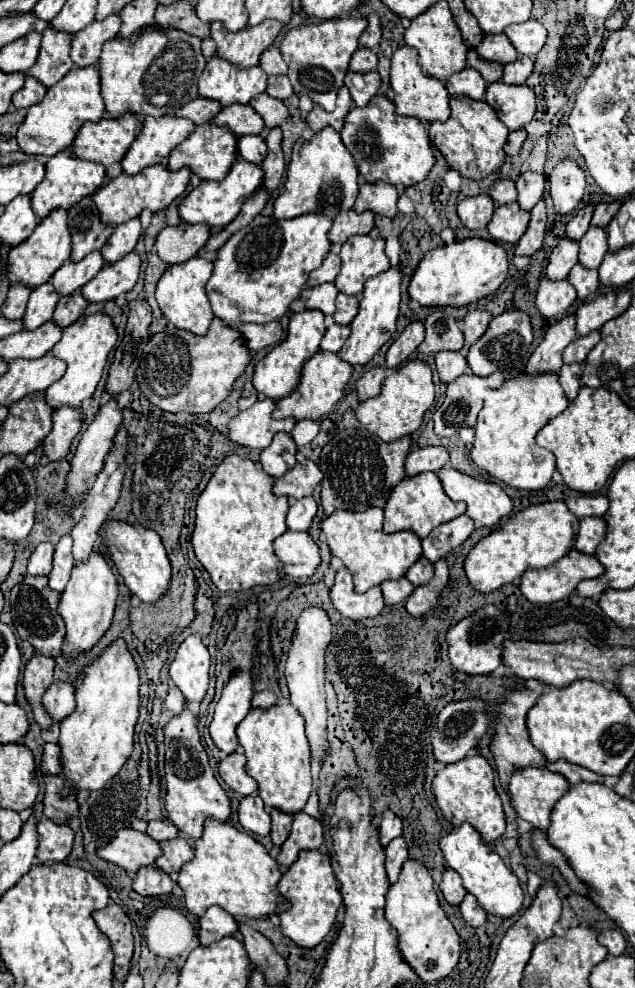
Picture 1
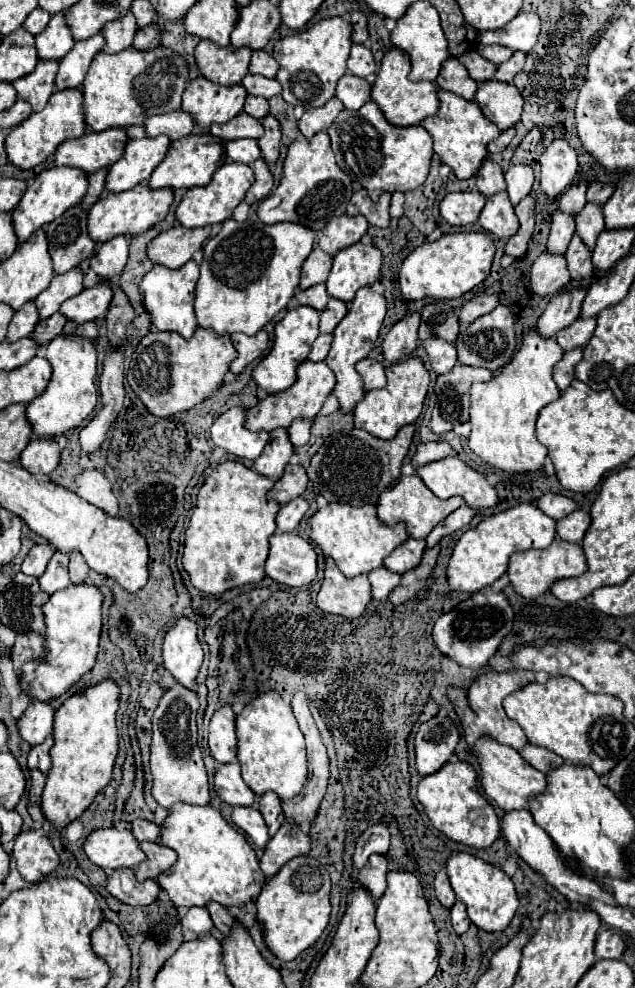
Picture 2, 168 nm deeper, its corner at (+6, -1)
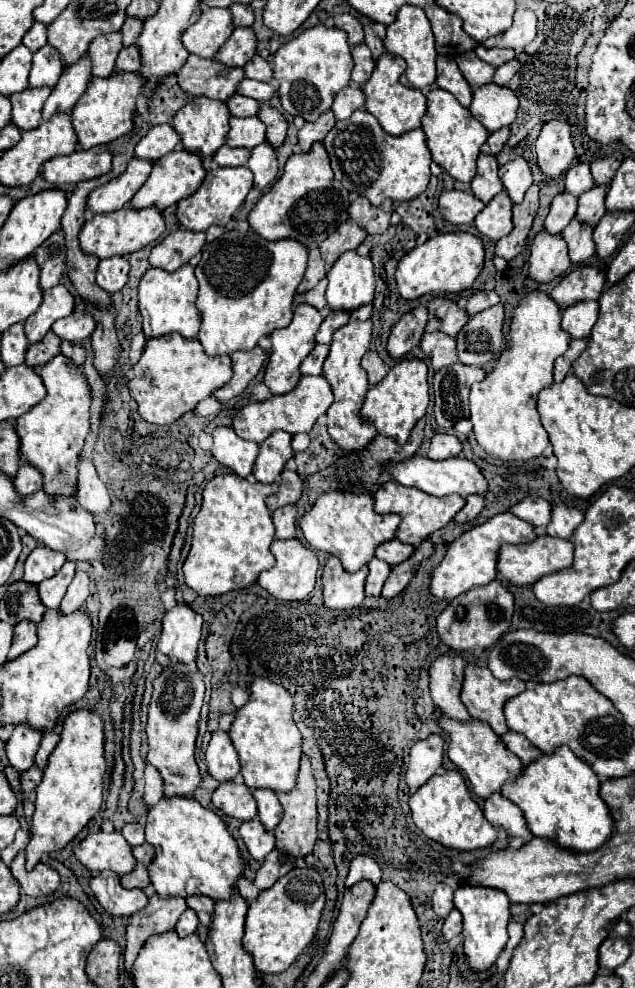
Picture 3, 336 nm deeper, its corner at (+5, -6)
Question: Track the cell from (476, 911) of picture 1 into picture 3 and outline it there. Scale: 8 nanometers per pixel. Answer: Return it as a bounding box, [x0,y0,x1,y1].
[442,908,462,940]

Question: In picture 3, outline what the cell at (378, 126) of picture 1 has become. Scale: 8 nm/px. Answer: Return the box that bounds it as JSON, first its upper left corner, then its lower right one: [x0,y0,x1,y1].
[324,110,432,206]

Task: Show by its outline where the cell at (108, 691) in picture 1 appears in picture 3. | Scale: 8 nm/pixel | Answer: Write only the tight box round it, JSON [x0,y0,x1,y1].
[26,708,104,870]

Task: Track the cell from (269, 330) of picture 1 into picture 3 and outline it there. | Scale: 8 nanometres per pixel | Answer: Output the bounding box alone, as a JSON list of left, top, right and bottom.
[214,346,266,402]

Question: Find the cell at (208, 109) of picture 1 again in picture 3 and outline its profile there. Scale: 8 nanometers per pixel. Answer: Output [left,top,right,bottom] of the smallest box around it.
[136,124,180,160]

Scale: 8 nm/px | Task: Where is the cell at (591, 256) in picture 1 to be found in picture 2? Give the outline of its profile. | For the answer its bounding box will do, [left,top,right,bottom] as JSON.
[575,203,605,249]

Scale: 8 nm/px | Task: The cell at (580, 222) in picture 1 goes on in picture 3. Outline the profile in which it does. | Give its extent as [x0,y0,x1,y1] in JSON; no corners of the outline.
[566,164,594,198]

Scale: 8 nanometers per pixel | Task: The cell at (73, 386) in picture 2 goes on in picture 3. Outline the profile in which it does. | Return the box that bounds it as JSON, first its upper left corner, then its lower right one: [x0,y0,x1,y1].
[16,354,90,496]

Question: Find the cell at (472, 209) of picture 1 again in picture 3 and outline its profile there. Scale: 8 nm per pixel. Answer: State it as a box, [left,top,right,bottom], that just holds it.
[438,192,482,224]

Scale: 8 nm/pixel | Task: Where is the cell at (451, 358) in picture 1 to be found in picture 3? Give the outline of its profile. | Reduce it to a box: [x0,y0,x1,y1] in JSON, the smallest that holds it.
[420,332,458,372]

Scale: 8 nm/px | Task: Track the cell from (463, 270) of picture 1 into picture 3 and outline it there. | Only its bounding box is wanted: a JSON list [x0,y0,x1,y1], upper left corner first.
[396,232,484,300]

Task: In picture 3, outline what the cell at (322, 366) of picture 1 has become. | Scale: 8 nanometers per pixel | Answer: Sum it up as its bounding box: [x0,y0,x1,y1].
[232,374,334,442]

